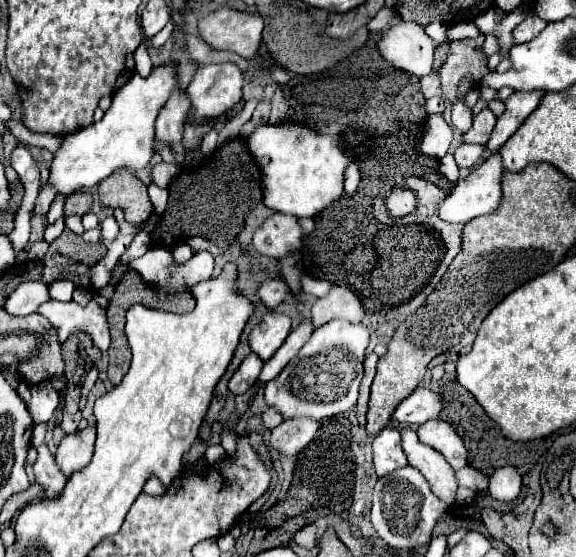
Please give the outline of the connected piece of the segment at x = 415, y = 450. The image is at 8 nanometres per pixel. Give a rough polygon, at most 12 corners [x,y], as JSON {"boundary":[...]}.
{"boundary":[[402,433],[408,463],[430,483],[434,495],[454,503],[458,481],[448,461]]}

